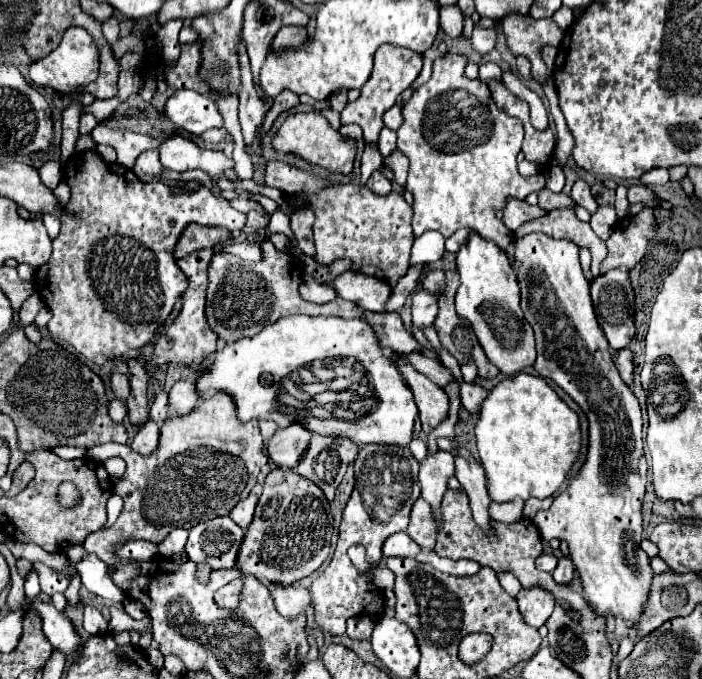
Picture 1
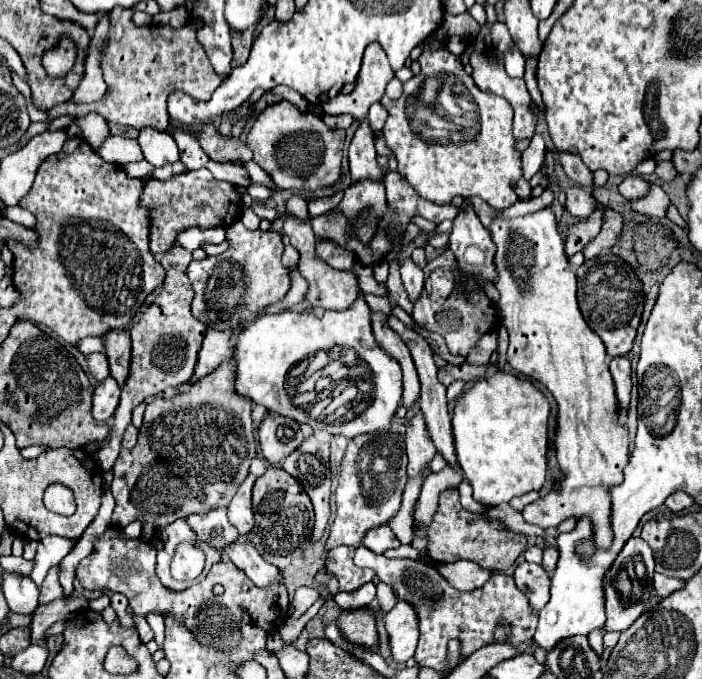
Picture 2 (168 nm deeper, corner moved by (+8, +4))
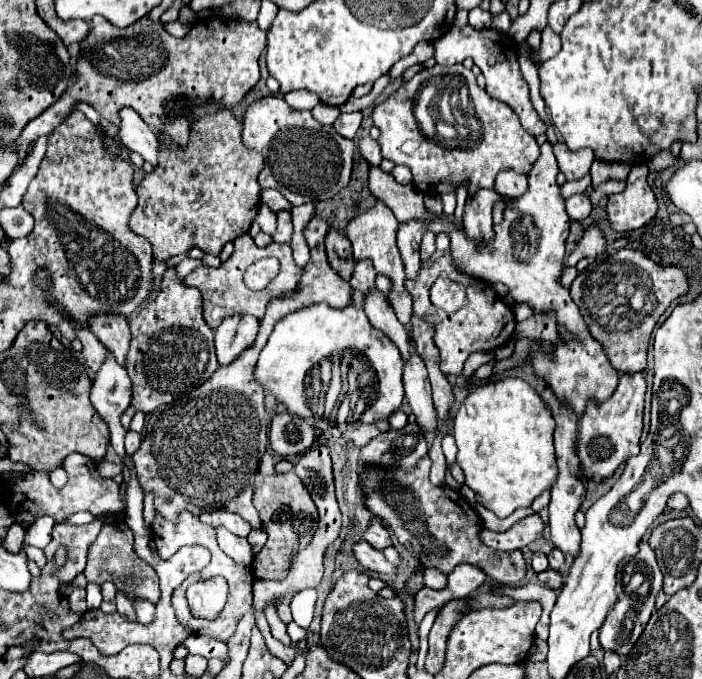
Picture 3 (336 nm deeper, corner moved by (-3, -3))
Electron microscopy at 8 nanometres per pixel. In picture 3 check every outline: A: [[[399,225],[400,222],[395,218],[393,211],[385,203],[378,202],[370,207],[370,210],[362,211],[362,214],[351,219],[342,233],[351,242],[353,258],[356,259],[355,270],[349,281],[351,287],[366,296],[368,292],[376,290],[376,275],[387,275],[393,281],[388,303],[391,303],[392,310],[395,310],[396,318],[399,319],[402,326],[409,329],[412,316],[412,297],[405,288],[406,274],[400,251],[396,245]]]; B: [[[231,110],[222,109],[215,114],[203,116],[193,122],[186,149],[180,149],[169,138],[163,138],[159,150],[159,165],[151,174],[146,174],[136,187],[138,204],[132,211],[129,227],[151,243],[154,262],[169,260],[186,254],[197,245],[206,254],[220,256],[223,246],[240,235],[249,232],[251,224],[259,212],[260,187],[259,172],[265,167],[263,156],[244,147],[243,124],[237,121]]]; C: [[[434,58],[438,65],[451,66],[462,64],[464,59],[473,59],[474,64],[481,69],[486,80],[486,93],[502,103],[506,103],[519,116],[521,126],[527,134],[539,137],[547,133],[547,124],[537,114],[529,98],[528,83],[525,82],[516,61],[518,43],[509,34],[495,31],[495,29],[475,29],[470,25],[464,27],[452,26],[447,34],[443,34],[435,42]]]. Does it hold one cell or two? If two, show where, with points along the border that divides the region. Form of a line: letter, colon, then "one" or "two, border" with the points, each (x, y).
A: two, border (356, 260), (368, 259), (378, 273)
B: one
C: one

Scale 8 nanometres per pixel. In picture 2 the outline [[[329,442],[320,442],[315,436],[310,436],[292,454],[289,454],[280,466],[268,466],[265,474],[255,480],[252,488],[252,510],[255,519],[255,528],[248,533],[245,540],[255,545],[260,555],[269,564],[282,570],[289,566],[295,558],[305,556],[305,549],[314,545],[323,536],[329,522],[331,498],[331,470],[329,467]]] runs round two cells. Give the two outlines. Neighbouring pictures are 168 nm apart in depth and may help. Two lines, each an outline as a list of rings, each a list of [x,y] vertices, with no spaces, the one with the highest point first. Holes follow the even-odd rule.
[[[310,436],[302,441],[302,444],[292,454],[289,454],[280,467],[290,476],[300,482],[303,492],[308,494],[313,507],[313,529],[312,536],[309,540],[310,545],[314,545],[320,537],[323,536],[325,528],[329,522],[330,511],[330,498],[331,498],[331,470],[329,467],[330,445],[329,442],[320,442],[315,436]]]
[[[268,466],[265,474],[254,482],[251,504],[255,528],[248,533],[245,540],[255,545],[264,560],[282,570],[295,558],[305,556],[305,549],[309,548],[309,540],[312,536],[313,507],[308,494],[303,492],[300,482],[280,466]]]

